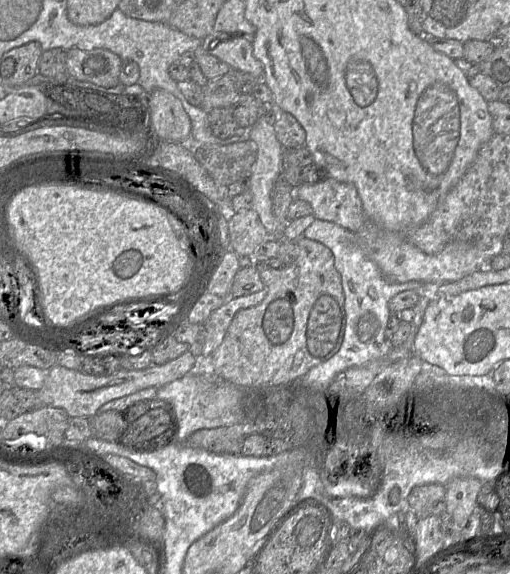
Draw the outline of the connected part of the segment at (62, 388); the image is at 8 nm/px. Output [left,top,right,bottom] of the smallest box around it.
[37,351,197,418]

